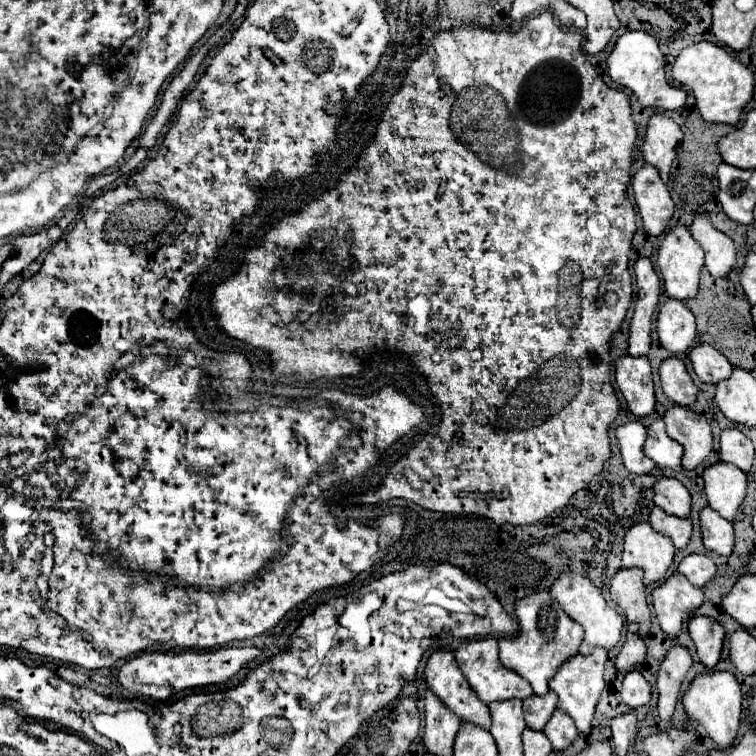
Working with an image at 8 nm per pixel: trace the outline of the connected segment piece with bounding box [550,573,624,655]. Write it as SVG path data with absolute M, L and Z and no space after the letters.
M562 573L556 583L550 587L550 595L552 599L556 599L560 603L560 607L564 609L564 613L574 619L576 623L580 623L586 631L584 635L584 641L580 645L580 653L582 655L590 655L592 649L596 647L604 647L604 649L612 649L620 643L622 639L622 629L624 629L624 623L622 623L622 617L616 609L612 609L598 587L594 587L590 583L588 577L584 575L578 575L578 573Z

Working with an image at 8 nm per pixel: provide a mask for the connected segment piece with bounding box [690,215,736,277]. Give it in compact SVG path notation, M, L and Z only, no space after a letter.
M696 215L694 223L690 225L692 237L706 253L706 269L712 277L728 277L730 271L736 267L736 247L734 241L724 235L722 231L714 229L710 219Z

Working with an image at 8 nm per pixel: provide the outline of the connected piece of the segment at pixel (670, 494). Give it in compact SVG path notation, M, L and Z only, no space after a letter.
M664 477L654 485L654 503L662 511L668 511L668 515L676 515L680 519L690 517L690 493L672 477Z

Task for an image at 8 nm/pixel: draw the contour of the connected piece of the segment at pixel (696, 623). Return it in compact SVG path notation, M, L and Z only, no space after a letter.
M692 617L688 621L688 631L696 645L700 663L706 669L714 669L722 653L722 641L724 641L722 625L710 617Z

